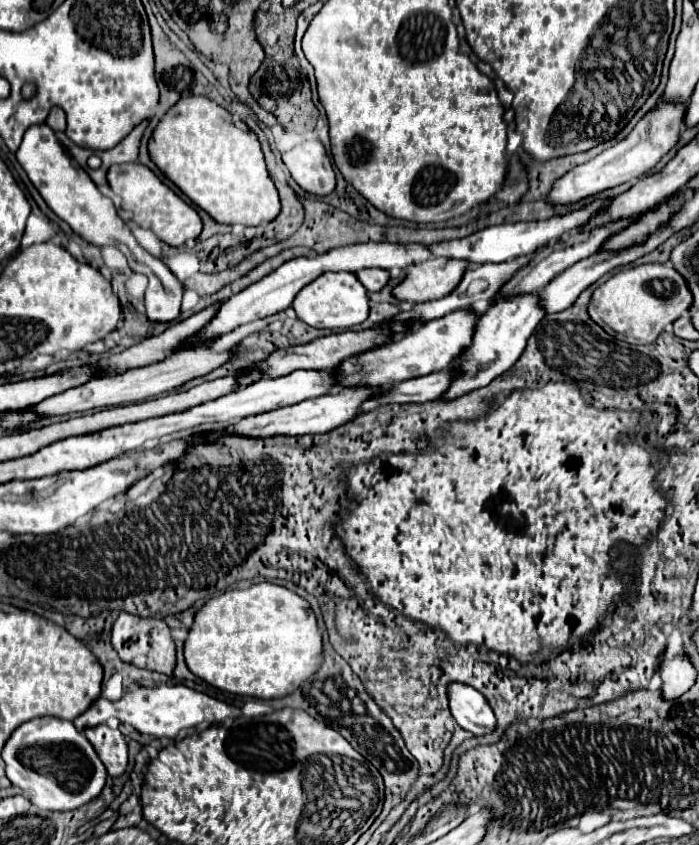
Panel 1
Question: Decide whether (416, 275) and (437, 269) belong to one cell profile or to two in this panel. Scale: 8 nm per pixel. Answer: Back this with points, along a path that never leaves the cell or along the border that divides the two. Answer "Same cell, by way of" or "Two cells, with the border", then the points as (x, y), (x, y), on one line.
Same cell, by way of (428, 276)

